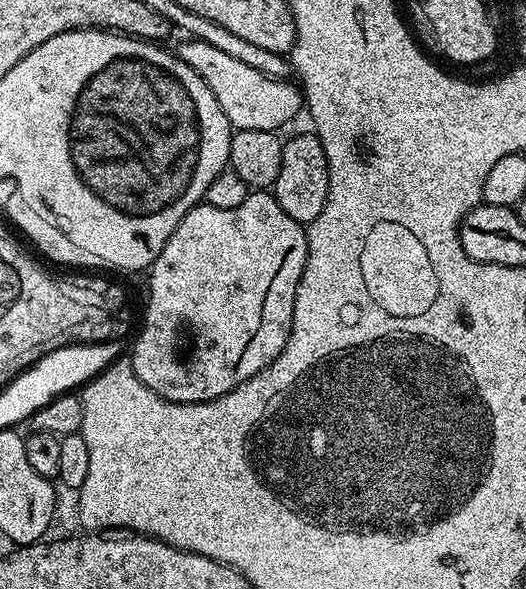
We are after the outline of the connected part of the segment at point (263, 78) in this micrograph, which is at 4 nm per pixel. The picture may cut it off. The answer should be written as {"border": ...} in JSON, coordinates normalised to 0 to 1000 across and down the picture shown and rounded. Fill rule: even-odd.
{"border":[[[350,66],[338,81],[338,95],[407,154],[407,168],[414,168],[414,182],[430,195],[443,221],[468,222],[532,222],[568,192],[574,192],[574,158],[553,144],[553,136],[536,131],[515,131],[483,114],[460,107],[460,100],[445,100],[414,87],[414,80],[399,80],[399,73],[371,66]]]}

